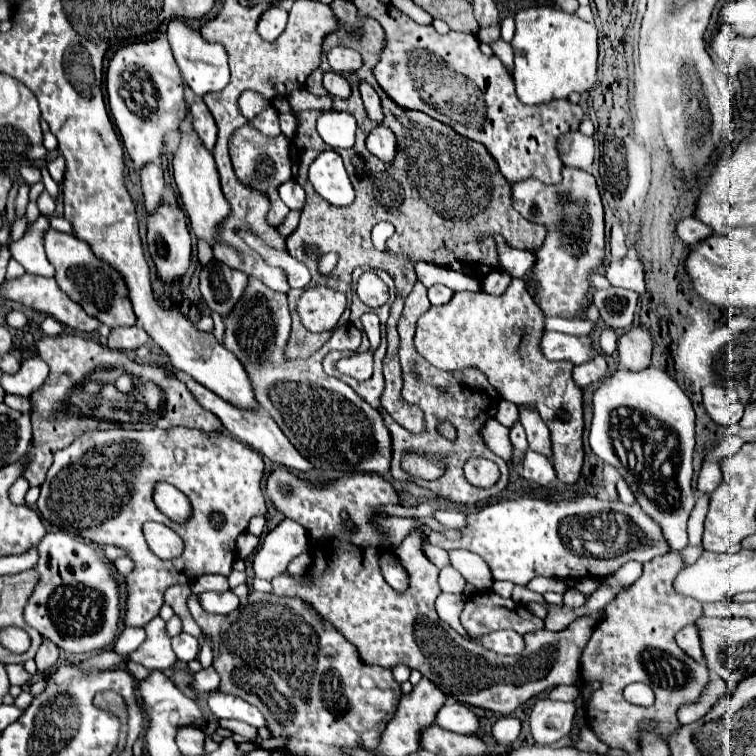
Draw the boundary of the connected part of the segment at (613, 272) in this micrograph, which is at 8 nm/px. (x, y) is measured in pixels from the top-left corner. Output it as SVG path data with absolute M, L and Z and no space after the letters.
M633 255L623 257L621 261L611 261L609 265L605 265L605 277L615 287L623 287L623 289L635 291L639 295L645 293L643 263Z

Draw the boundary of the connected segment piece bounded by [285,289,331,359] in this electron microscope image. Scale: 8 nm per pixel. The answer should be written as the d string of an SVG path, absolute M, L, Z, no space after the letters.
M291 289L287 293L289 309L292 317L292 330L286 346L285 354L287 351L291 357L307 358L314 352L319 350L324 342L331 336L316 336L316 333L307 331L301 324L299 315L296 310L296 303L301 296L300 289Z

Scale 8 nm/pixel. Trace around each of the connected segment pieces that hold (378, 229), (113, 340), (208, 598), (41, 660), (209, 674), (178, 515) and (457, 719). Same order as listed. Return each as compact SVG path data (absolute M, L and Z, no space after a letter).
M379 222L372 230L371 239L373 245L381 251L386 251L386 241L394 233L394 227L387 222Z
M141 325L117 327L107 337L107 347L119 349L119 351L133 351L145 343L147 343L147 333Z
M231 590L223 593L217 593L217 591L205 592L201 595L201 605L209 613L227 615L227 613L231 613L239 607L239 597Z
M43 639L43 645L39 647L37 655L35 655L35 663L37 663L37 669L47 675L51 669L55 669L57 665L57 659L59 659L59 647L49 641L49 639Z
M211 667L199 671L193 675L193 691L195 693L209 693L211 689L217 689L219 687L219 673Z
M157 483L153 499L155 499L155 505L159 507L159 511L163 515L167 515L171 521L183 523L185 519L191 519L191 515L193 515L189 497L169 483Z
M445 703L437 717L435 717L435 725L439 725L441 729L453 731L453 733L461 733L461 735L473 735L477 733L479 721L477 717L471 713L469 707L465 707L463 703Z

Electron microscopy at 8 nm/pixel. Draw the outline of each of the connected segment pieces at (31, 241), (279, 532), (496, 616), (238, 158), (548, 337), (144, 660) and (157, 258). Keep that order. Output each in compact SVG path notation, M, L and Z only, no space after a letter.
M37 217L37 221L33 221L25 235L11 243L9 251L11 251L11 257L17 259L27 273L35 273L35 275L43 275L43 277L53 277L53 267L49 265L47 257L45 257L45 251L43 251L43 235L45 231L49 231L51 225L49 225L49 219L47 217Z
M285 519L267 533L261 549L257 551L253 561L255 575L271 581L275 575L281 575L287 569L287 563L303 551L309 551L307 531L297 521Z
M481 591L465 601L461 625L469 637L483 637L497 629L515 629L521 635L543 629L543 619L533 615L525 605L503 599L493 591Z
M243 127L237 129L231 139L229 139L229 153L231 153L231 161L233 161L233 169L239 177L239 181L247 187L255 187L255 189L263 189L269 195L271 201L271 211L267 215L269 225L279 227L283 223L283 219L289 213L289 207L281 201L277 187L285 181L291 179L291 161L289 161L289 141L281 135L281 137L267 137L257 129L251 127Z
M557 331L541 335L541 353L547 361L571 361L581 365L593 357L593 347L587 337L573 337Z
M155 617L147 627L147 641L133 651L128 659L141 663L147 669L169 669L175 665L177 657L171 649L171 637L167 635L165 621L161 617Z
M165 203L159 207L155 217L147 217L147 245L151 259L157 269L157 277L163 285L171 285L179 281L191 263L191 235L187 229L187 217L181 209L171 209Z

